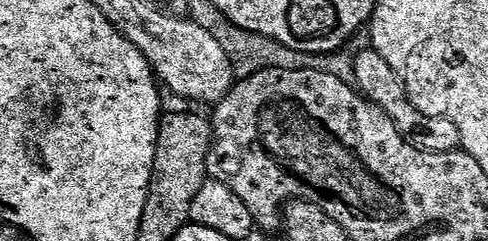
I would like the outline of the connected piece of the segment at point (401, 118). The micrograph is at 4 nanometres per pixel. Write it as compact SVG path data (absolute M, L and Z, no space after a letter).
M364 48L356 58L353 58L353 82L364 98L374 102L394 120L396 128L403 133L404 138L413 140L417 149L428 150L434 154L460 149L461 132L457 132L457 124L444 118L425 117L407 99L407 92L403 89L403 81L395 75L393 68L389 68L389 64L385 64L383 57L375 50Z

